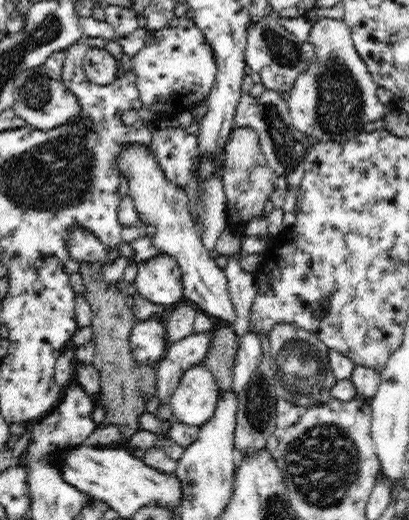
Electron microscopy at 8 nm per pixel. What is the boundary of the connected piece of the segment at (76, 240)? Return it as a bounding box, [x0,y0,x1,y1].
[66,228,108,264]

